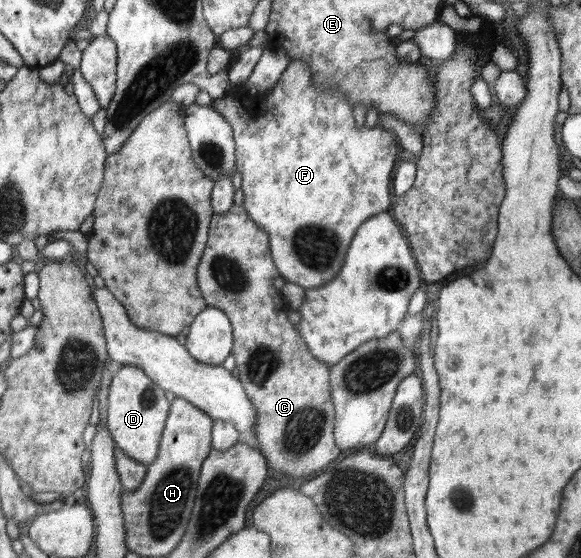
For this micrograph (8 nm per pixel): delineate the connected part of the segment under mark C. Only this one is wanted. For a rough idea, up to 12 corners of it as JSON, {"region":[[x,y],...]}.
{"region":[[212,215],[197,285],[233,328],[267,465],[341,452],[330,366],[273,285],[268,233]]}

